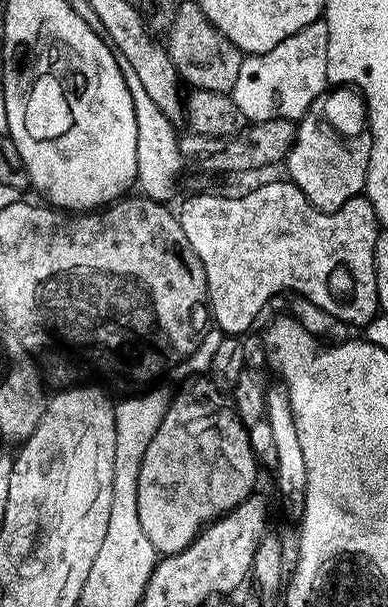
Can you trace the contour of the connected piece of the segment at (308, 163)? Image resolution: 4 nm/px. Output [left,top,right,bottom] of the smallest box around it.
[295,111,372,212]

